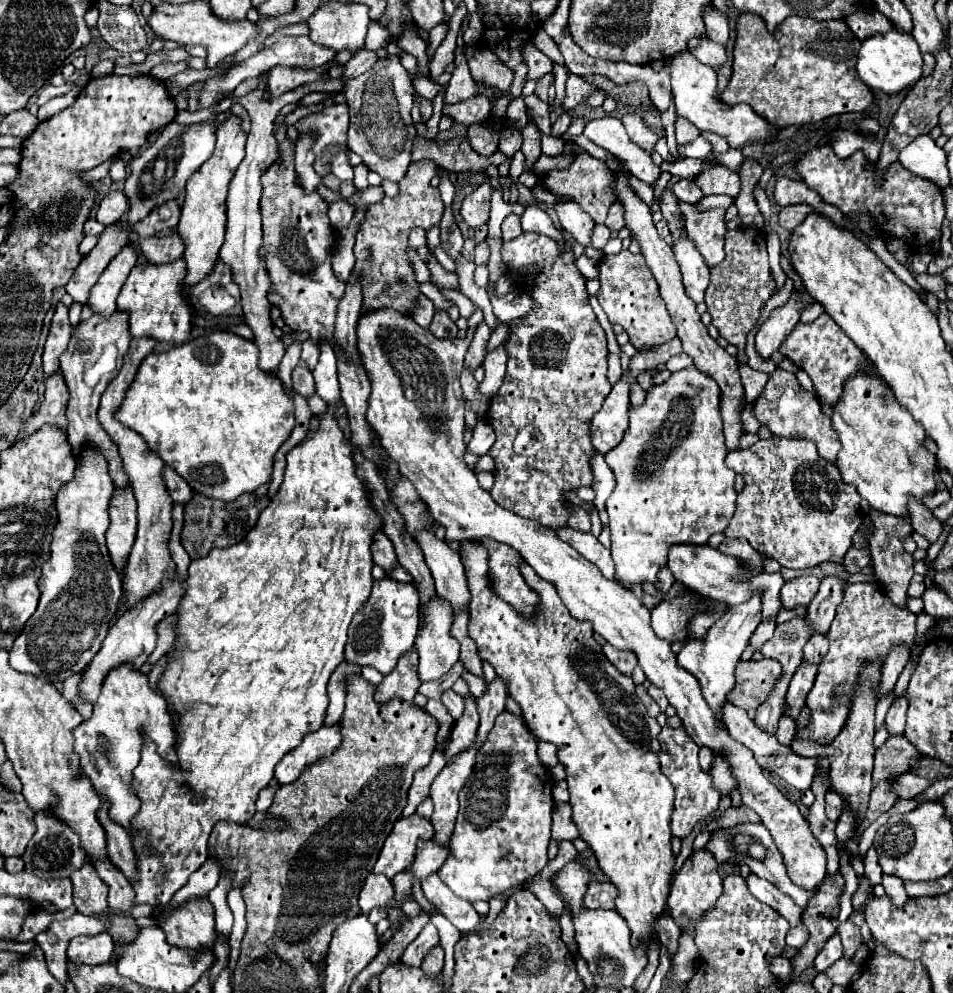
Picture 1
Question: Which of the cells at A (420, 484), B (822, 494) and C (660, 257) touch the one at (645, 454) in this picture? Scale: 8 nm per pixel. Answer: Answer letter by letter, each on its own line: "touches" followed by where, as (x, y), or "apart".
A: touches (621, 584)
B: touches (733, 512)
C: touches (719, 402)

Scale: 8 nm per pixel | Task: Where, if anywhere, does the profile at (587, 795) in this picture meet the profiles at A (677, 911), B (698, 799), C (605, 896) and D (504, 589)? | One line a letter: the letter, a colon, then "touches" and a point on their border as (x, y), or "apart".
A: touches (669, 892)
B: touches (667, 779)
C: touches (616, 892)
D: touches (500, 595)

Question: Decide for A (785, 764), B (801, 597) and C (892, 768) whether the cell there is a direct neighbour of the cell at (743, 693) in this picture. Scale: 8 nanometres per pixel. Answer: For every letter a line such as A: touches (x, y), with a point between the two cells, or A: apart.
A: touches (736, 705)
B: apart
C: apart

